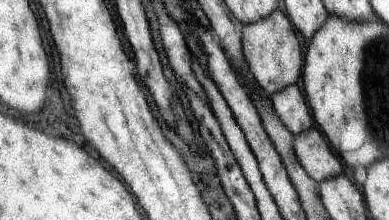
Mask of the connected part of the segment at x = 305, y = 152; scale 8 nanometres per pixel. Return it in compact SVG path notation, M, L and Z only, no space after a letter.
M316 125L294 136L294 152L298 162L317 183L345 174L341 159L333 153L333 149L319 130Z

